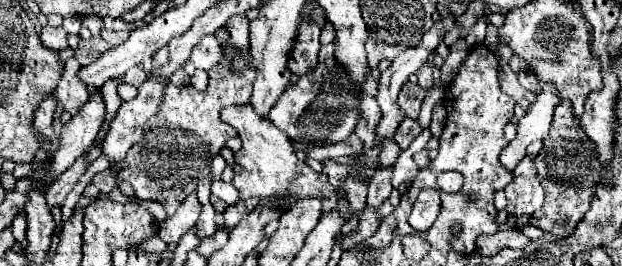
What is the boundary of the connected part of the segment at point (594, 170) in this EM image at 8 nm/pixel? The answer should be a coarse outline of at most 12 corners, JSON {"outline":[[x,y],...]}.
{"outline":[[571,101],[555,107],[537,155],[545,189],[531,223],[569,237],[599,169]]}

